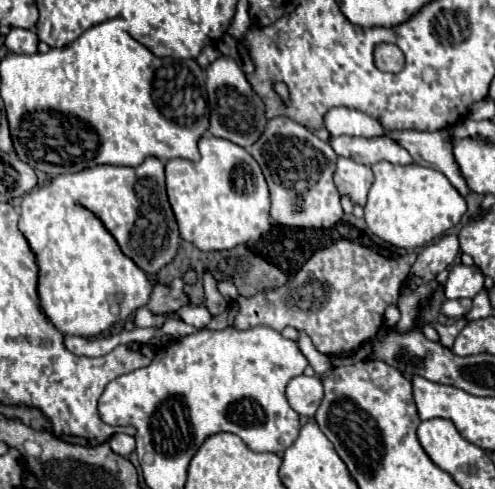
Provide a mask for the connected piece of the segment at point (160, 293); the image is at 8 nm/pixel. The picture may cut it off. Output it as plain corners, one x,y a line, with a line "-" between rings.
189,270
180,278
176,278
170,284
160,284
154,280
154,288
150,294
150,300
146,304
146,308
154,314
176,314
182,306
186,306
190,300
186,296
183,288
185,284
194,284
196,282
196,273
194,270

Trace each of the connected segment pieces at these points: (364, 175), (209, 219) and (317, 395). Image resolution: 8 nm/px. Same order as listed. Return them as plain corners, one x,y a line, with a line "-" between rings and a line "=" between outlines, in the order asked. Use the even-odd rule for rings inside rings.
339,157
336,162
334,182
340,194
350,194
354,204
366,202
366,194
372,186
372,170
368,166
360,166
350,158
=
216,136
200,138
198,148
202,154
198,162
176,158
168,160
166,164
168,200
180,226
182,240
192,242
200,250
230,250
238,244
258,240
262,234
270,230
270,194
258,162
242,146
=
296,376
288,382
286,386
286,396
288,396
288,404
292,406
294,412
298,412
300,416
308,416
312,418
316,414
316,406
320,406
320,398
322,398
322,380
318,376

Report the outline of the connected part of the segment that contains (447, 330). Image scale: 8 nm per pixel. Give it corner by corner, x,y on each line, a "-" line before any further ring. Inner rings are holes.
464,317
458,319
453,325
447,326
442,325
438,323
430,323
432,327
436,329
436,331
439,334
440,337
440,343
448,348
451,349
451,347
454,344
454,340
456,339
456,336
460,333
460,331
468,324
468,320
462,320
465,319

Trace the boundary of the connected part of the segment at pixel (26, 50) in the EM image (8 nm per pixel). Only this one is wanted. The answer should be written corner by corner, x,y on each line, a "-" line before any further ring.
12,28
6,36
6,46
16,54
34,54
38,50
38,36
32,30

